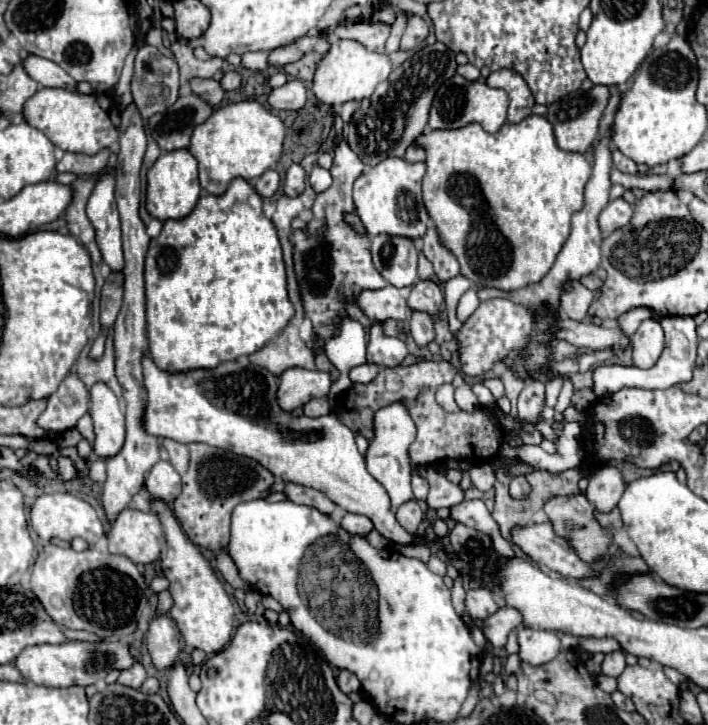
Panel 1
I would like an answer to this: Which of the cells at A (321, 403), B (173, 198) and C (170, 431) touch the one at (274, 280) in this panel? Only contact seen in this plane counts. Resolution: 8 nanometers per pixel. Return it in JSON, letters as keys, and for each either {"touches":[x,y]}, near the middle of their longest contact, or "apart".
{"A":"apart","B":{"touches":[188,213]},"C":{"touches":[190,369]}}

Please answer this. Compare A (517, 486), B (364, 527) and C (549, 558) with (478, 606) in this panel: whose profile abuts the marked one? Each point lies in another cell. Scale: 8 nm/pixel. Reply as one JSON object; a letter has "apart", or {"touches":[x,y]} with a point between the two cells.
{"A":"apart","B":"apart","C":"apart"}

